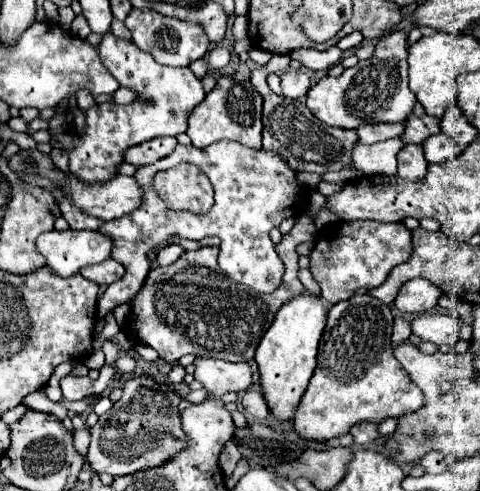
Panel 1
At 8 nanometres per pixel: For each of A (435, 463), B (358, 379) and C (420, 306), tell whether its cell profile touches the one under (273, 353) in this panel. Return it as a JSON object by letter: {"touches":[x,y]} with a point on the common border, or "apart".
{"A":"apart","B":{"touches":[316,362]},"C":"apart"}

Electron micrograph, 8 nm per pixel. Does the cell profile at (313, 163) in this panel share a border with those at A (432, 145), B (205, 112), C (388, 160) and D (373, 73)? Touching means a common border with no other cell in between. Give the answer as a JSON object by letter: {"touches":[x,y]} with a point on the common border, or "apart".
{"A":"apart","B":{"touches":[261,109]},"C":{"touches":[351,152]},"D":{"touches":[322,121]}}

